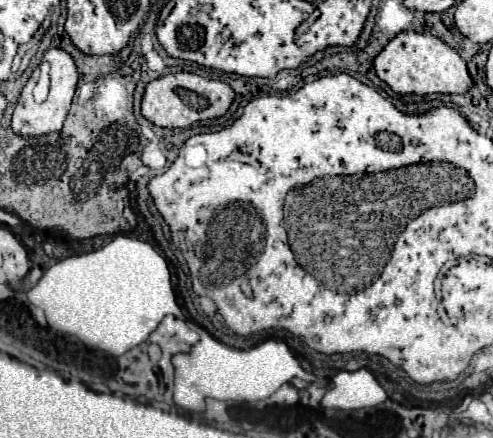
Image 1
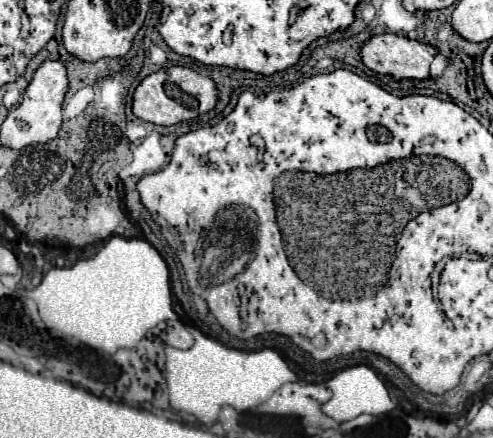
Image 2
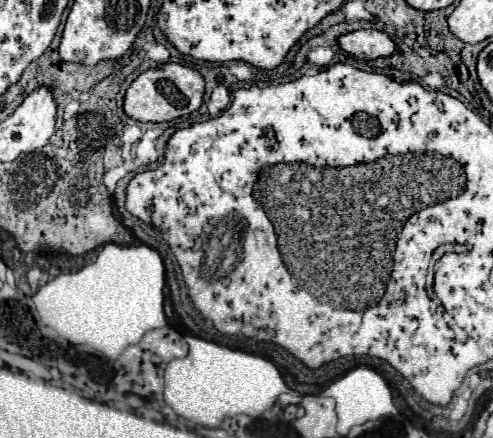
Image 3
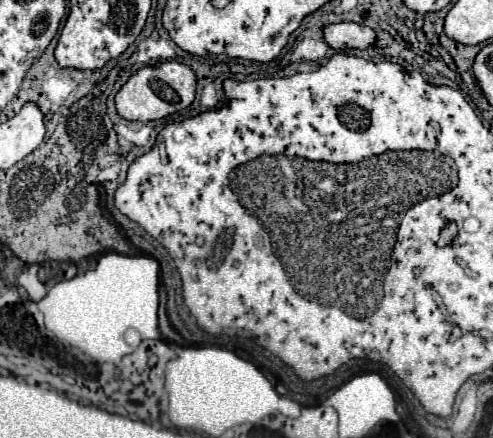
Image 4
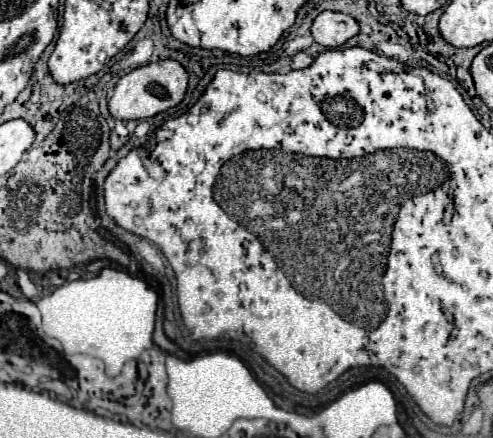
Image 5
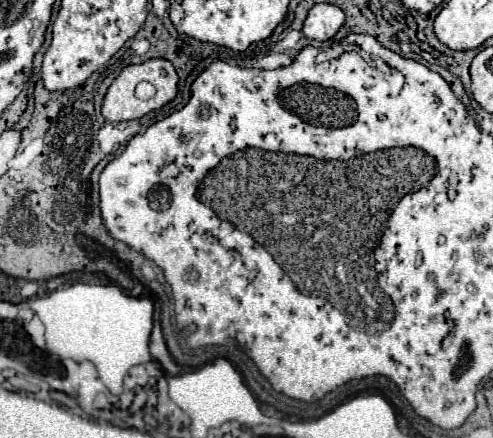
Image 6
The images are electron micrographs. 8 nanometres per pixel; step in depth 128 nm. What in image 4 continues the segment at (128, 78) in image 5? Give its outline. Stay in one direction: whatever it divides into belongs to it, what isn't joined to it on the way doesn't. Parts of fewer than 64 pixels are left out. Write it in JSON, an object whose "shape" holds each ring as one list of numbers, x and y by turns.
{"shape":[[168,60,168,62,156,64,156,66,140,68,118,90,114,102,116,102,116,110,122,118,150,122,150,120,160,120,168,114,174,114,174,112,190,106,194,100,194,94,196,94,196,74,188,66,184,66,176,60]]}

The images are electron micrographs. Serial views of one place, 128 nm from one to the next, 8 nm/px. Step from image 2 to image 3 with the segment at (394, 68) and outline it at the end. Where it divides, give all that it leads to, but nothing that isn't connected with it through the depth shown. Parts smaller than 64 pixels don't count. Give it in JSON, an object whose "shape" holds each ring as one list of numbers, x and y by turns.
{"shape":[[354,30,336,38,336,44,358,58,376,60,380,56,390,56,394,52,394,42,388,34,380,30]]}

